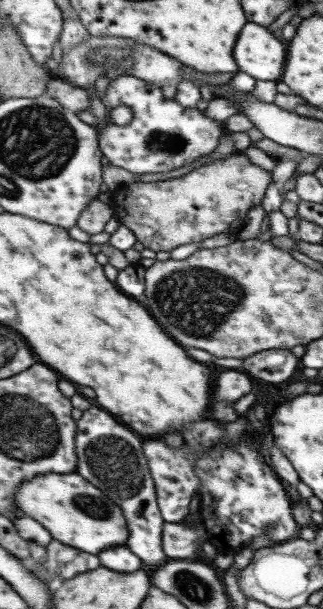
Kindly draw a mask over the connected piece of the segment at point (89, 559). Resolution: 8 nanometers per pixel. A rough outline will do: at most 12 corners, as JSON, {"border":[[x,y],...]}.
{"border":[[55,539],[45,560],[20,561],[51,590],[101,566],[97,555]]}

